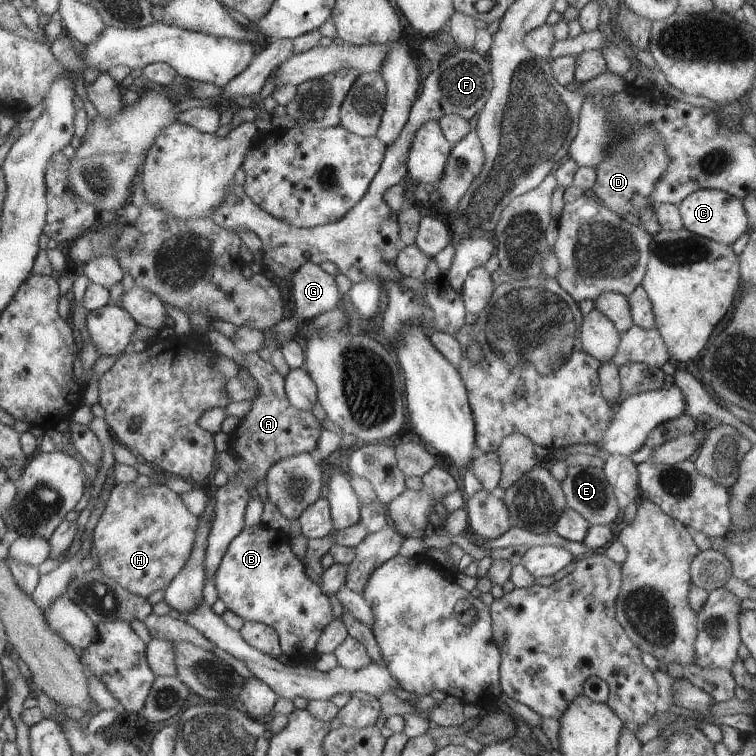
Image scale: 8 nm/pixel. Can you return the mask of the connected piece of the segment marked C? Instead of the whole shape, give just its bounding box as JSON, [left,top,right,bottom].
[677,189,748,245]

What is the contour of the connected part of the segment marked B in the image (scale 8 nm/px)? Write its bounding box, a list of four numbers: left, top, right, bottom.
[213,523,335,664]

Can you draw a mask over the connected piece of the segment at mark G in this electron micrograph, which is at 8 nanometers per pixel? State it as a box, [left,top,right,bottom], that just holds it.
[290,262,341,323]

